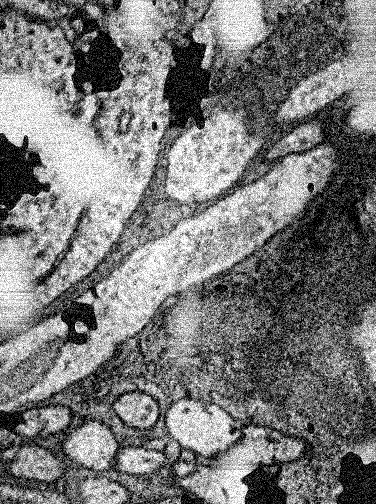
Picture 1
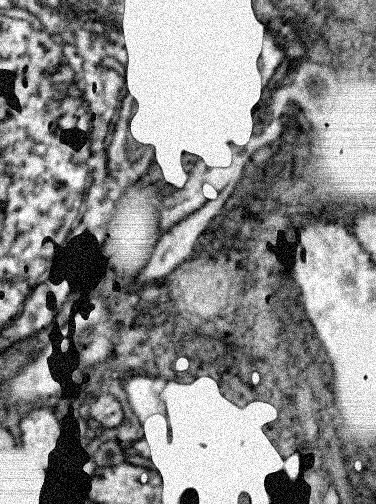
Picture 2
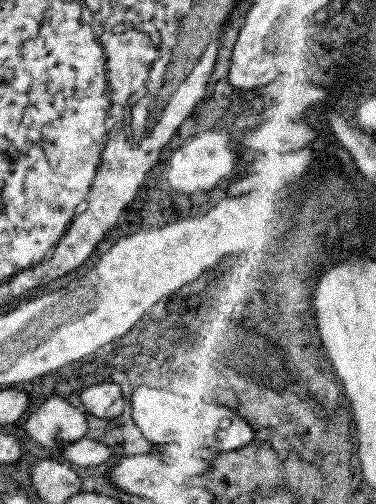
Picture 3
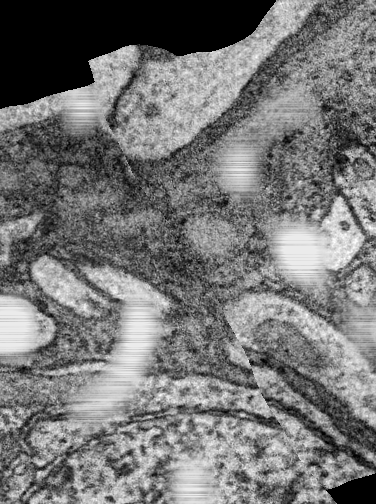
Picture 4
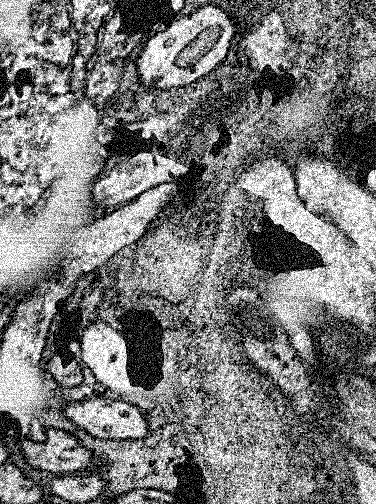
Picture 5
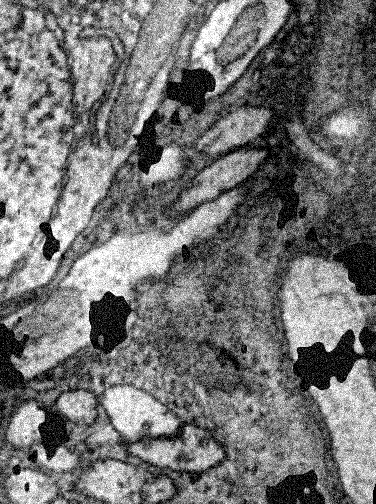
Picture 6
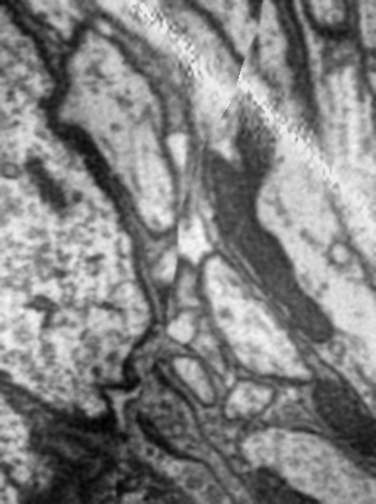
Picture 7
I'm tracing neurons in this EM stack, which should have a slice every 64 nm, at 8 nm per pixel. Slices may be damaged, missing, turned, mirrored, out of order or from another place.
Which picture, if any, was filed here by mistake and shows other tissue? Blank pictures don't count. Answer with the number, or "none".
7

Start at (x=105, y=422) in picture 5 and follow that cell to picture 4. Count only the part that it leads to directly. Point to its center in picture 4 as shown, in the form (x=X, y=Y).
(x=358, y=175)

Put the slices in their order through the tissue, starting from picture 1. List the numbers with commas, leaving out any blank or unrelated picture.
1, 3, 6, 4, 2, 5

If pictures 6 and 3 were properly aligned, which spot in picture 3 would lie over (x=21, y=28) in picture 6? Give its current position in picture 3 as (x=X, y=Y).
(x=59, y=20)

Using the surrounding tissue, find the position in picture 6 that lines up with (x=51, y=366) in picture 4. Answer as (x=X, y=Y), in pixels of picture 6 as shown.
(x=156, y=91)

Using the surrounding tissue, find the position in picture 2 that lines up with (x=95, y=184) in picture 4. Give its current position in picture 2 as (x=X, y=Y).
(x=334, y=201)

